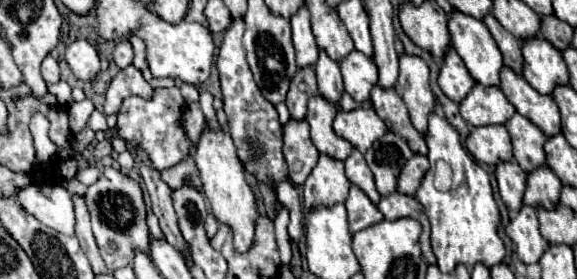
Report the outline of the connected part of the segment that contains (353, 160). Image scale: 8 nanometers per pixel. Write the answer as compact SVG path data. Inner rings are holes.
M353 149L351 155L345 159L345 173L347 173L349 181L355 183L357 187L361 187L373 203L379 203L379 193L375 189L373 173L359 149Z

